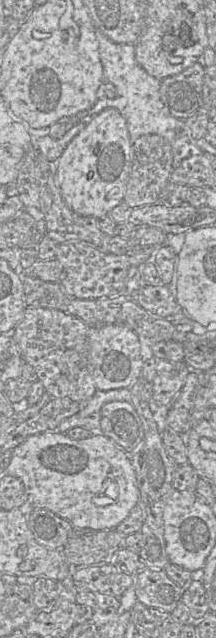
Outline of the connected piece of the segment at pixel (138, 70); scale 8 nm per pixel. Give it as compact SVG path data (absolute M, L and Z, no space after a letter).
M96 30L99 44L99 56L103 67L105 81L113 84L117 90L114 99L107 97L97 99L91 108L76 115L76 124L84 117L93 117L107 108L118 110L124 117L131 143L142 135L156 134L163 137L171 146L173 169L179 167L182 160L195 154L198 142L192 137L186 122L174 117L162 101L161 81L151 76L138 62L134 44L118 44Z

